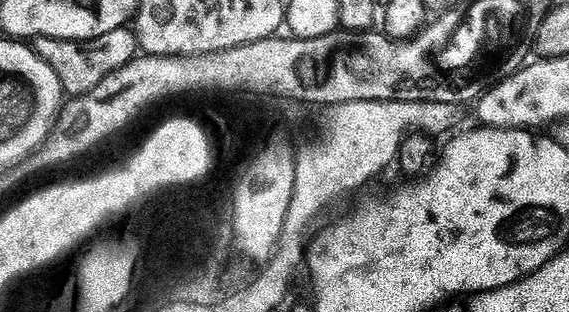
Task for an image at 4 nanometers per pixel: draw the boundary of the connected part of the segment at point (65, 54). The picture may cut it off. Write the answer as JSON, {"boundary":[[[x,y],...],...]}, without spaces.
{"boundary":[[[130,27],[109,30],[101,38],[92,40],[44,40],[34,41],[33,47],[44,60],[50,61],[62,78],[64,87],[73,94],[90,94],[105,78],[130,63],[140,55],[139,40]]]}

